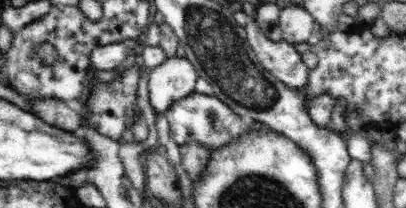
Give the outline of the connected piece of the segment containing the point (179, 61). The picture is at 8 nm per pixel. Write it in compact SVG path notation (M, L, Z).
M177 56L149 70L149 98L154 114L163 114L172 102L194 92L199 78L196 73L187 58Z

